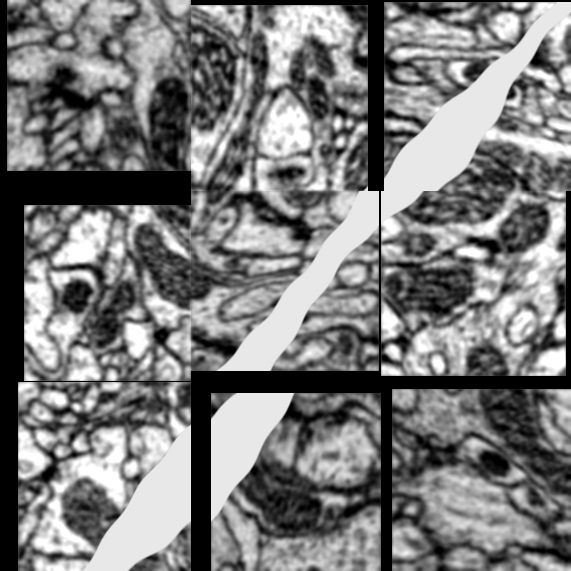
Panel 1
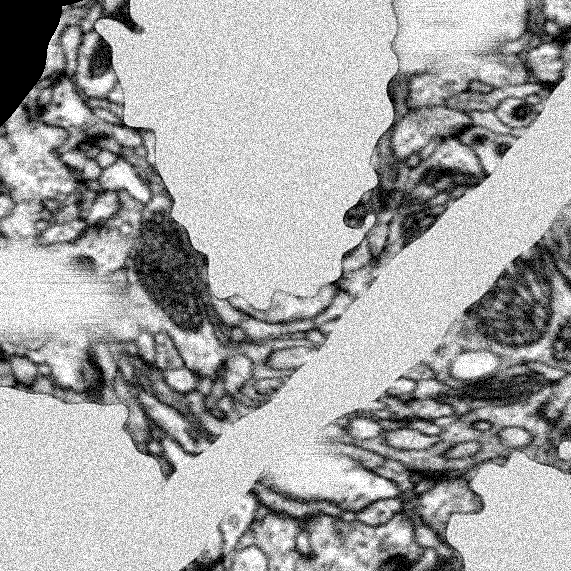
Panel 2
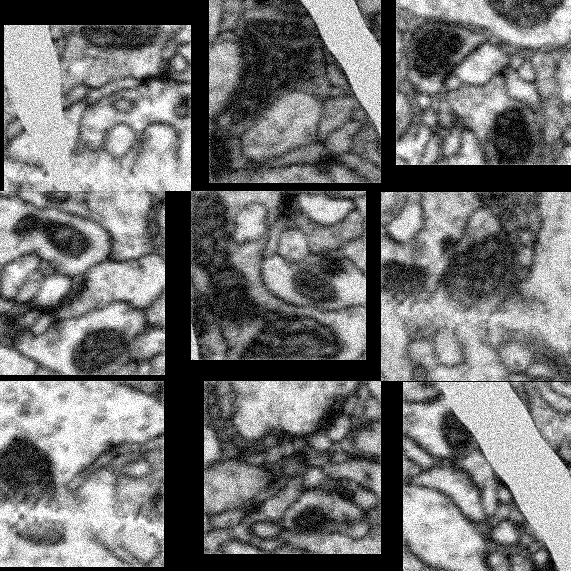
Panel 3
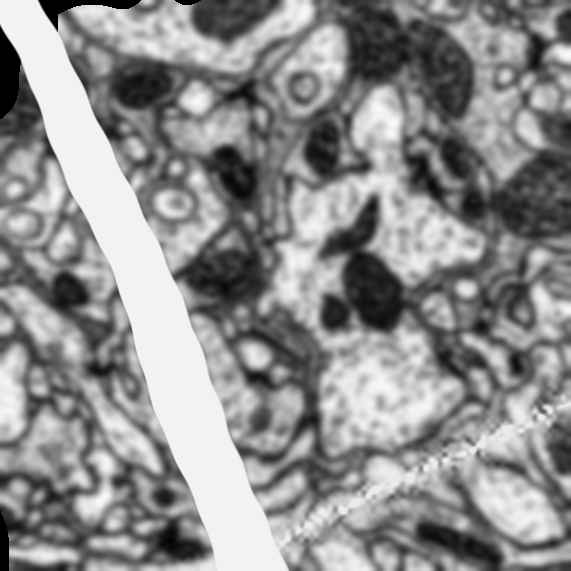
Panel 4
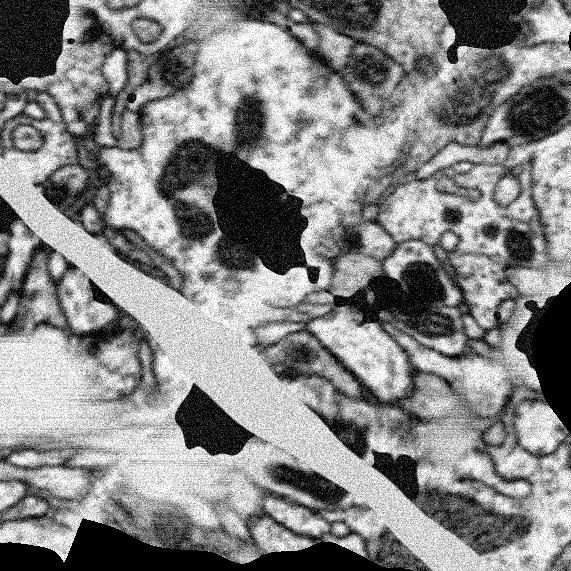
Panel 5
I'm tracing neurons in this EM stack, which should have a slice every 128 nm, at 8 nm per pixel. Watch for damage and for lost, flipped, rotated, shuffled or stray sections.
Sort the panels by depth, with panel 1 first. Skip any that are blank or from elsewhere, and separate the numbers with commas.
1, 2, 3, 4, 5

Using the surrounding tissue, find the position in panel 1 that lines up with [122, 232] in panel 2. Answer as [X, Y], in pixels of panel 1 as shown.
[108, 246]

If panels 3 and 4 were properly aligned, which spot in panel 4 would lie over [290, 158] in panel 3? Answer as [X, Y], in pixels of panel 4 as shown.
[379, 175]

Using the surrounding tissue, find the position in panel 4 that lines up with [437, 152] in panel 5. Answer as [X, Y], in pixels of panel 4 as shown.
[524, 248]

